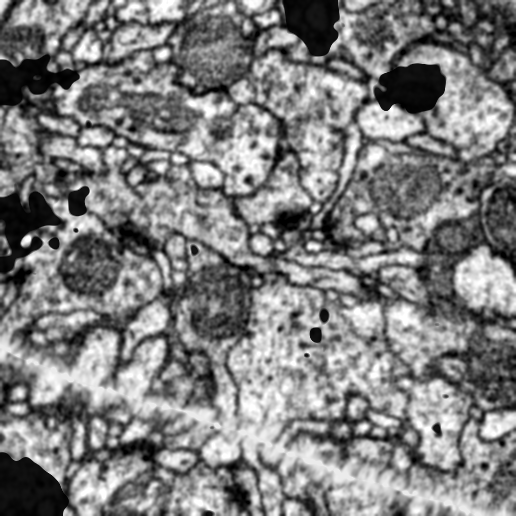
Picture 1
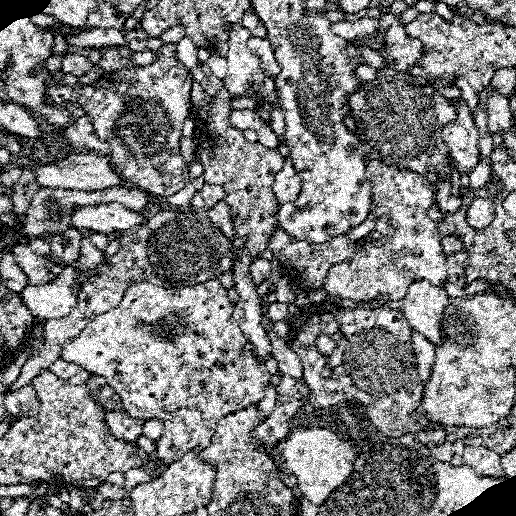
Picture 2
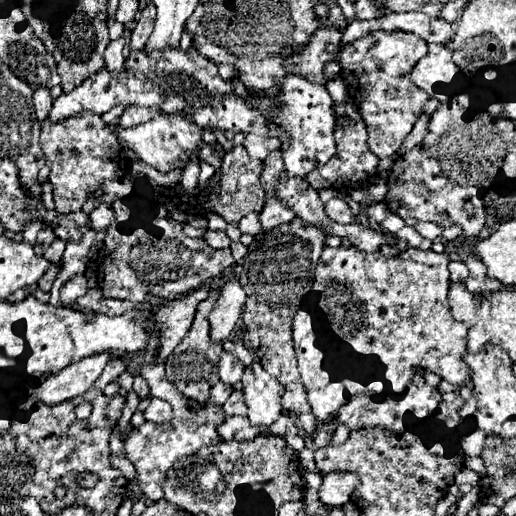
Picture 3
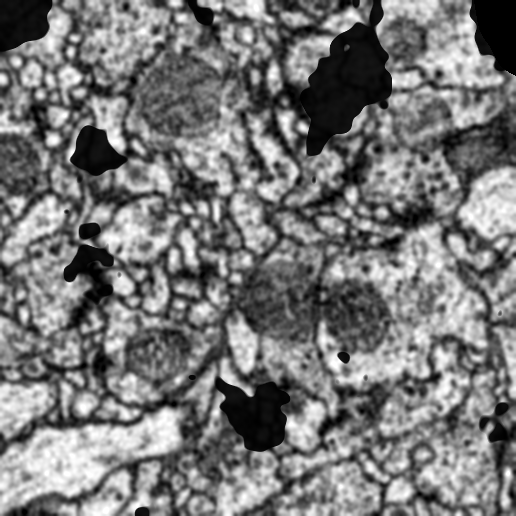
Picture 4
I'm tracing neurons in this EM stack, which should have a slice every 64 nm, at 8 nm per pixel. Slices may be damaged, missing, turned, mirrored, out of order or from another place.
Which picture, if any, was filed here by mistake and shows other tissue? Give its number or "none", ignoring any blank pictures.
none

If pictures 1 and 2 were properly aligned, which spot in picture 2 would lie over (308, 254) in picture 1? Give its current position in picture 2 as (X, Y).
(269, 311)

